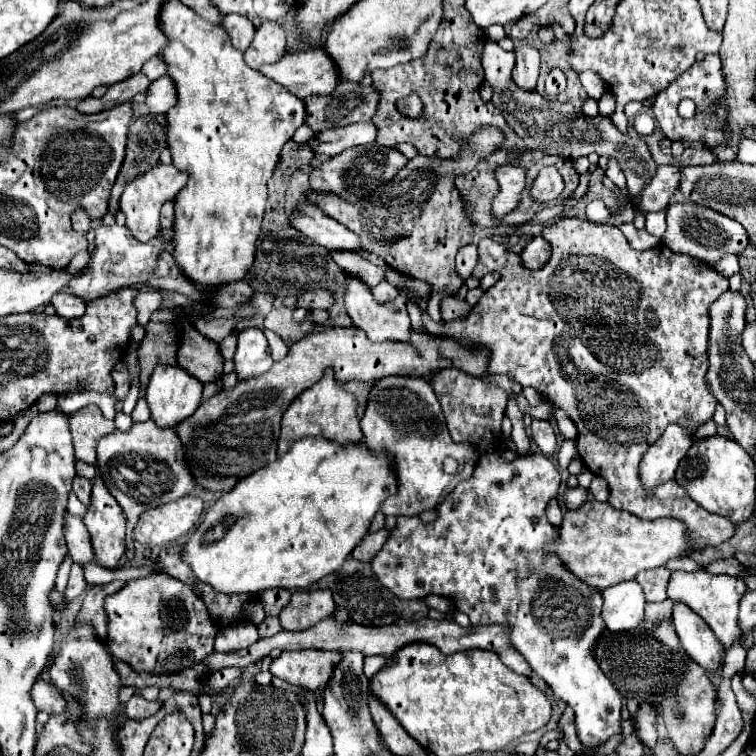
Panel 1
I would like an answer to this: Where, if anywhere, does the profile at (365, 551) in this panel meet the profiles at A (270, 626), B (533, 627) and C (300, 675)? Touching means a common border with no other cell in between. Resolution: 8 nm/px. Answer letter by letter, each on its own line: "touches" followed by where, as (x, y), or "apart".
A: apart
B: touches (381, 548)
C: apart

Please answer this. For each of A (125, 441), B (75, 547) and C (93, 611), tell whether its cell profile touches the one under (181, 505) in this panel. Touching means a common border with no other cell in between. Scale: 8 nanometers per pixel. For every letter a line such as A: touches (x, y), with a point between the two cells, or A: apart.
A: touches (159, 505)
B: apart
C: apart

